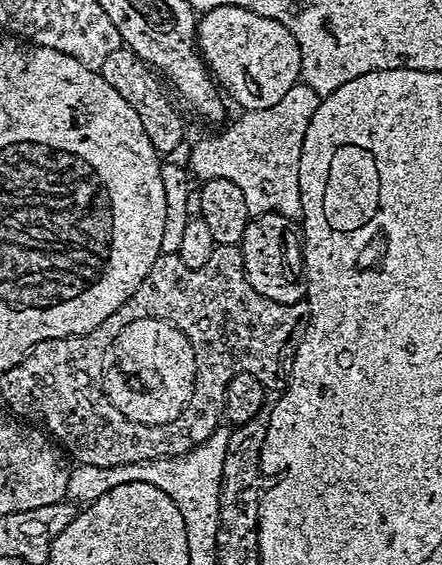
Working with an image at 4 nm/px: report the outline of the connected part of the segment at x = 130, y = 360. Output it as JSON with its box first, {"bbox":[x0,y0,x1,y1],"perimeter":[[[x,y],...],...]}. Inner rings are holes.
{"bbox":[103,319,194,425],"perimeter":[[[142,319],[120,332],[115,343],[126,344],[120,348],[120,361],[123,370],[130,370],[130,376],[136,380],[132,384],[124,374],[103,380],[114,402],[143,425],[162,425],[176,419],[190,398],[194,382],[194,353],[188,338],[166,320]],[[128,344],[133,344],[132,348]]]}

